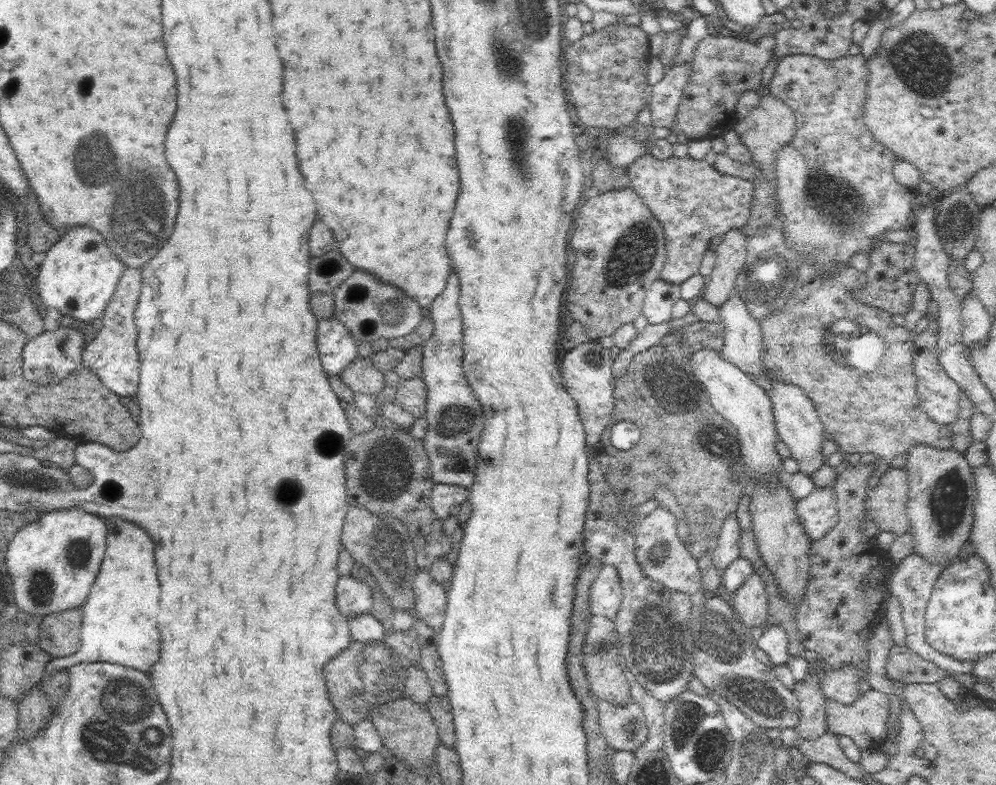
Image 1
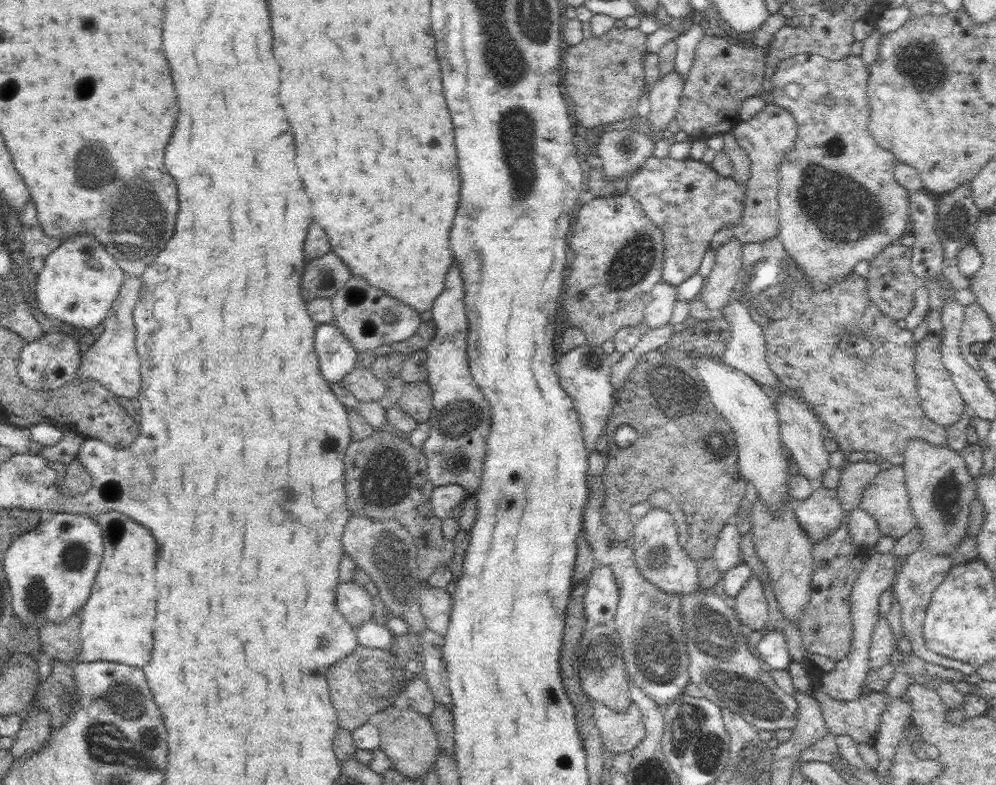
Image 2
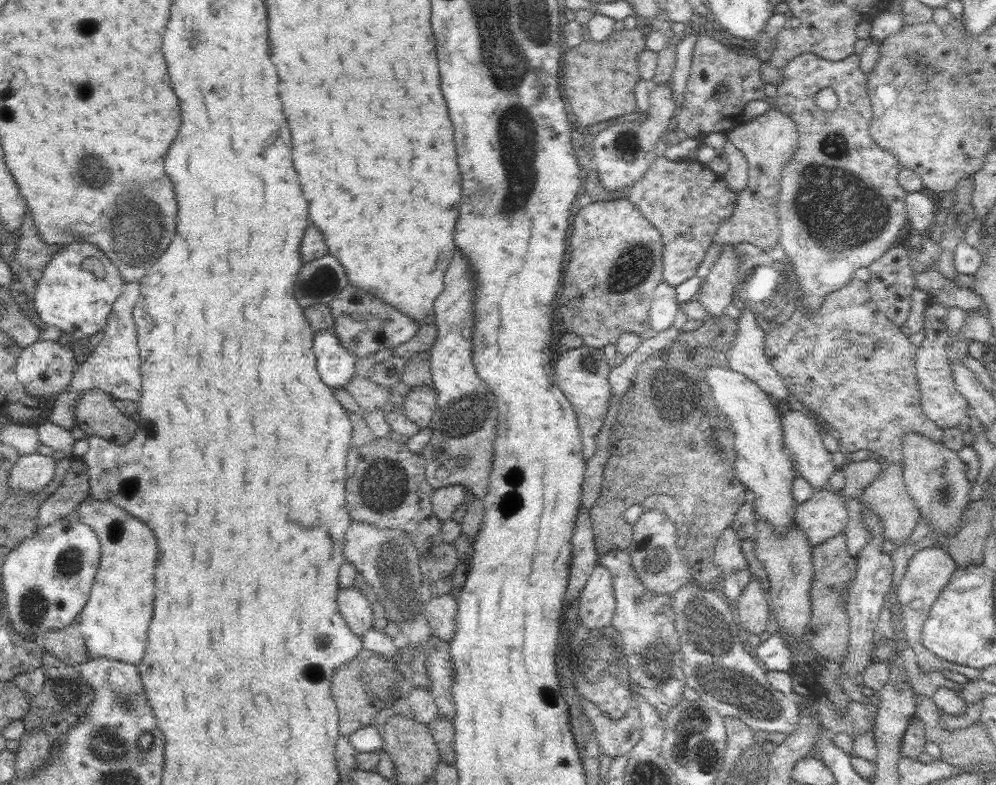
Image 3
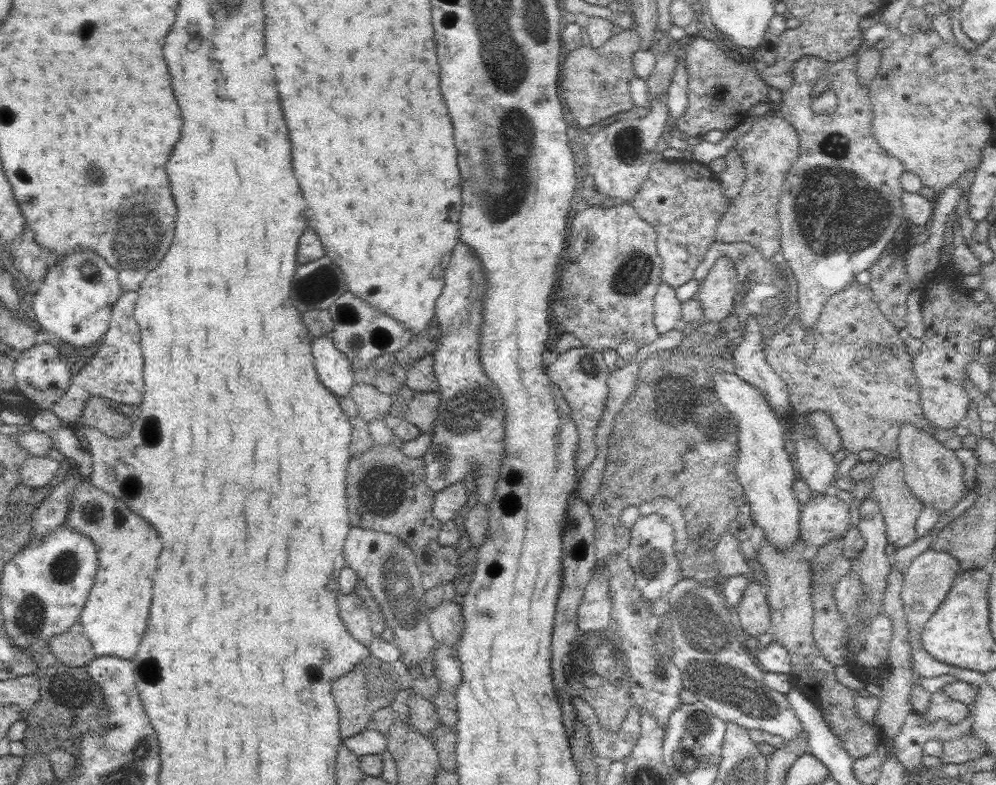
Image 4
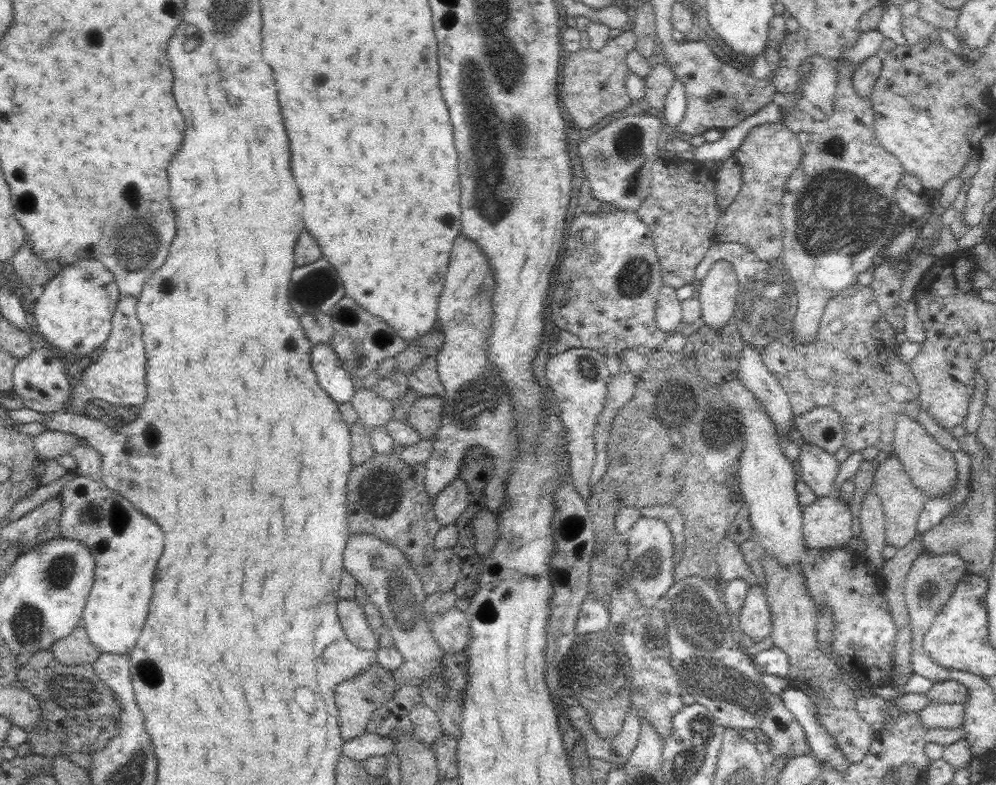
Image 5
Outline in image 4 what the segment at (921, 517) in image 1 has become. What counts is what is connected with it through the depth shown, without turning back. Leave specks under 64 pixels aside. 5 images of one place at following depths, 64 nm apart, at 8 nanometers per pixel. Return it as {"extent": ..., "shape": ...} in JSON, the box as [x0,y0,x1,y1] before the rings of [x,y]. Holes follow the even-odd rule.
{"extent":[897,424,963,514],"shape":[[[901,424],[897,434],[897,452],[903,462],[903,480],[911,488],[911,492],[923,502],[923,508],[933,508],[941,514],[947,514],[963,496],[963,466],[957,460],[955,450],[943,448],[939,440],[935,440],[929,432],[915,428],[913,424]]]}

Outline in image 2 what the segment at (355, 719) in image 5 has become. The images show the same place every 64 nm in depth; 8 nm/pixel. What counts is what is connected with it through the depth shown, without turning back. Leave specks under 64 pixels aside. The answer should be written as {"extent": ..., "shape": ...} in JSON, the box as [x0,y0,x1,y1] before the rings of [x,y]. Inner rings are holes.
{"extent":[325,644,409,734],"shape":[[[357,644],[351,656],[329,666],[325,678],[333,708],[337,710],[339,726],[353,734],[369,720],[371,714],[397,706],[403,700],[409,674],[403,670],[403,652],[383,652],[377,648],[365,648]],[[379,678],[383,678],[383,696],[379,696],[375,690],[379,686]]]}

